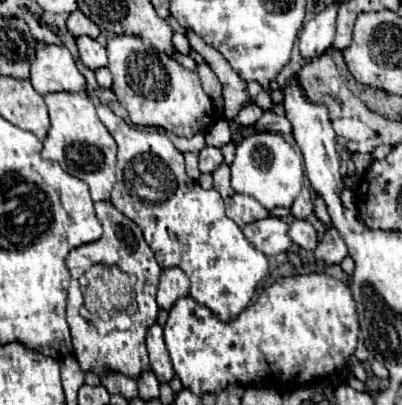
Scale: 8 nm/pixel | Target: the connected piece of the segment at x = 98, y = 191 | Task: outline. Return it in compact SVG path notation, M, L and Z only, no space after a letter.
M84 91L48 93L44 95L44 101L48 105L52 127L48 131L48 137L44 139L42 157L58 161L66 173L82 179L90 187L94 201L110 199L110 191L116 181L116 141L98 119L96 107L88 99L88 95Z

